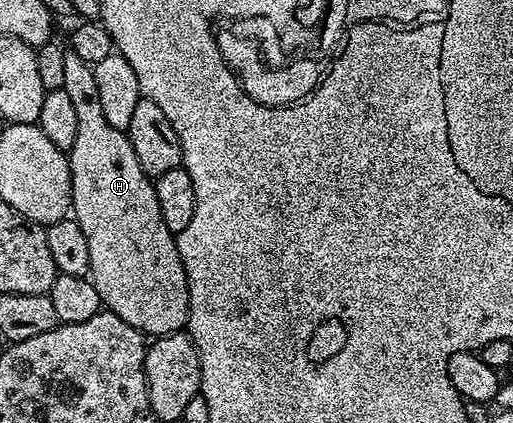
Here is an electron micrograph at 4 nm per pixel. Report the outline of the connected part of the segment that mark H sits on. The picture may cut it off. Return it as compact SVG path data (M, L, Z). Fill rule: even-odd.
M71 51L65 52L64 57L63 88L78 118L74 147L67 150L72 176L71 212L86 234L86 243L90 247L90 280L98 291L103 308L118 315L118 319L126 319L126 323L138 332L152 339L181 332L188 324L188 280L178 255L176 238L162 219L153 178L142 171L142 163L138 163L138 155L134 155L134 147L130 147L127 132L110 127L106 115L102 115L98 83L94 83L92 66Z

